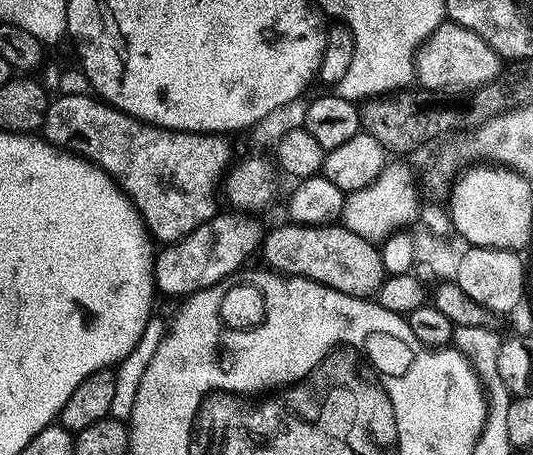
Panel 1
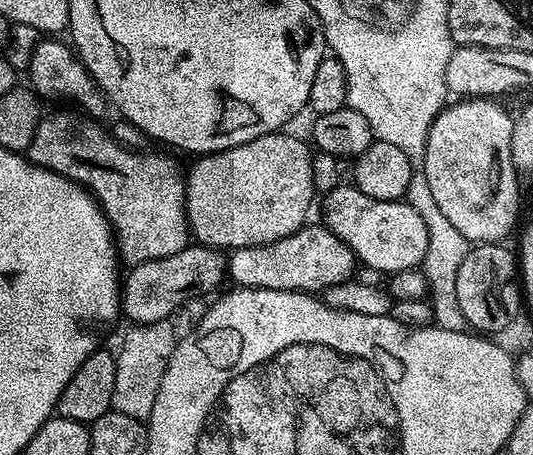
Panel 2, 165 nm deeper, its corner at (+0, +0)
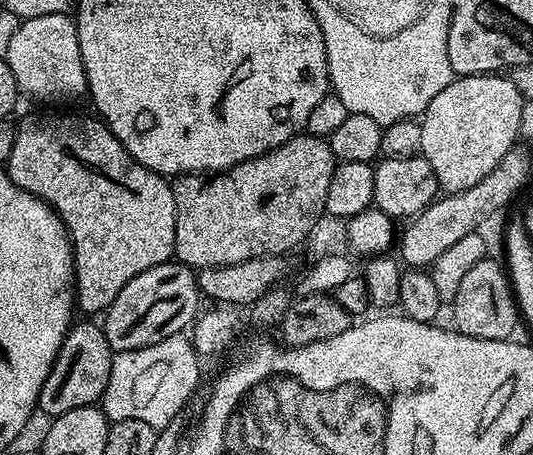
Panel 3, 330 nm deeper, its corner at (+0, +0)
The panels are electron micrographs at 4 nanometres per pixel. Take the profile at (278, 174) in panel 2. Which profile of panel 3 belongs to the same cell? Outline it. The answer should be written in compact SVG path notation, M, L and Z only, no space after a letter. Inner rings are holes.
M297 134L266 154L247 159L225 172L213 175L201 184L197 173L185 173L172 184L175 204L175 250L173 257L193 270L236 265L254 257L285 255L305 241L314 222L324 212L326 193L330 188L337 159L327 139Z

